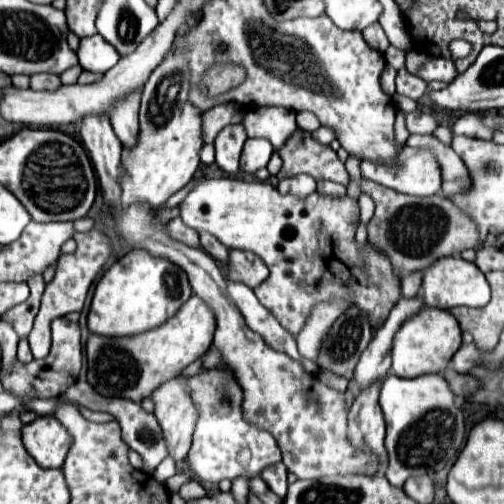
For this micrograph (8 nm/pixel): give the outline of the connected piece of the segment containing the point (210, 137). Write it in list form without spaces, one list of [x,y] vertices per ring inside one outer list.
[[[218,104],[204,114],[204,142],[214,142],[216,134],[228,126],[238,124],[244,118],[244,108],[240,104]]]

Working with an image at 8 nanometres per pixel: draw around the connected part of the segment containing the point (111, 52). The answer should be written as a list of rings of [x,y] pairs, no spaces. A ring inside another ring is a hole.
[[[100,34],[82,38],[76,54],[78,54],[80,66],[82,66],[84,70],[100,72],[100,74],[108,72],[108,70],[110,70],[112,66],[116,66],[116,62],[120,60],[118,52],[116,52]]]

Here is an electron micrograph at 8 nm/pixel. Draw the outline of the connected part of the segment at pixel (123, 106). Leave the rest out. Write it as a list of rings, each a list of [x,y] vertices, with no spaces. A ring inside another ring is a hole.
[[[140,92],[126,96],[110,112],[112,128],[124,148],[132,148],[138,142],[138,132],[140,132],[138,106],[140,106]]]

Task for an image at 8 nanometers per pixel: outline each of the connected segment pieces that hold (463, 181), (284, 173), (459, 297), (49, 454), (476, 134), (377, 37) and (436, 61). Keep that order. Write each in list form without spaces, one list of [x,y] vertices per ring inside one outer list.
[[[410,134],[406,144],[418,146],[418,148],[426,148],[426,146],[432,148],[432,152],[438,158],[440,168],[442,168],[442,194],[446,198],[452,198],[470,186],[470,176],[468,176],[466,164],[450,146],[444,146],[438,138]]]
[[[294,130],[284,146],[276,148],[276,154],[280,154],[282,158],[278,180],[294,174],[308,174],[316,180],[348,184],[348,172],[336,152],[330,146],[316,142],[306,130]]]
[[[460,256],[440,258],[436,264],[432,264],[428,270],[424,270],[422,278],[422,298],[424,304],[430,308],[440,310],[452,310],[456,306],[468,306],[468,308],[482,308],[490,302],[490,286],[486,276],[478,270],[474,262],[466,262]]]
[[[38,416],[22,428],[22,442],[42,468],[62,468],[72,438],[54,416]]]
[[[474,112],[458,118],[458,122],[452,126],[452,132],[472,138],[482,138],[482,140],[492,140],[494,136],[494,130],[482,122],[482,114],[474,114]]]
[[[372,24],[370,28],[366,28],[364,32],[362,32],[362,36],[364,36],[364,40],[366,40],[366,44],[370,46],[370,48],[374,48],[374,50],[378,50],[378,52],[386,52],[386,48],[390,46],[390,42],[388,42],[388,38],[386,38],[386,34],[384,34],[384,30],[382,30],[382,26],[380,24]]]
[[[430,58],[426,66],[420,70],[420,78],[426,82],[432,80],[442,80],[442,82],[452,82],[458,76],[456,66],[448,58]]]

